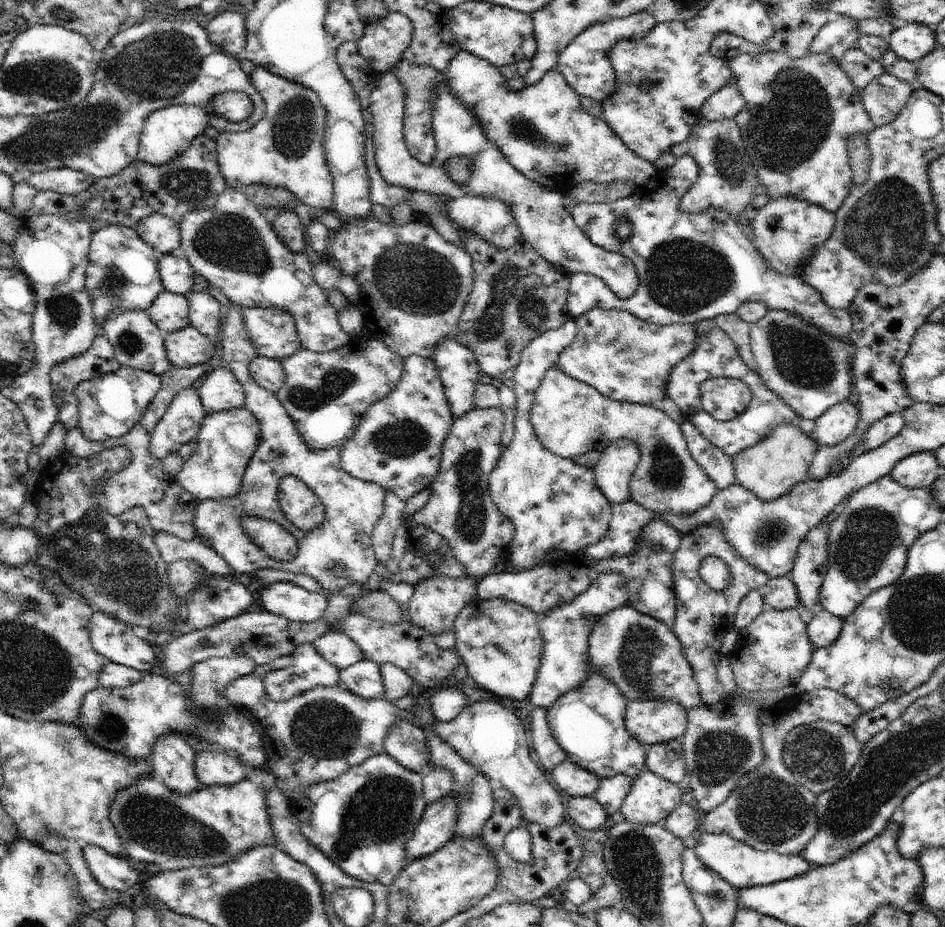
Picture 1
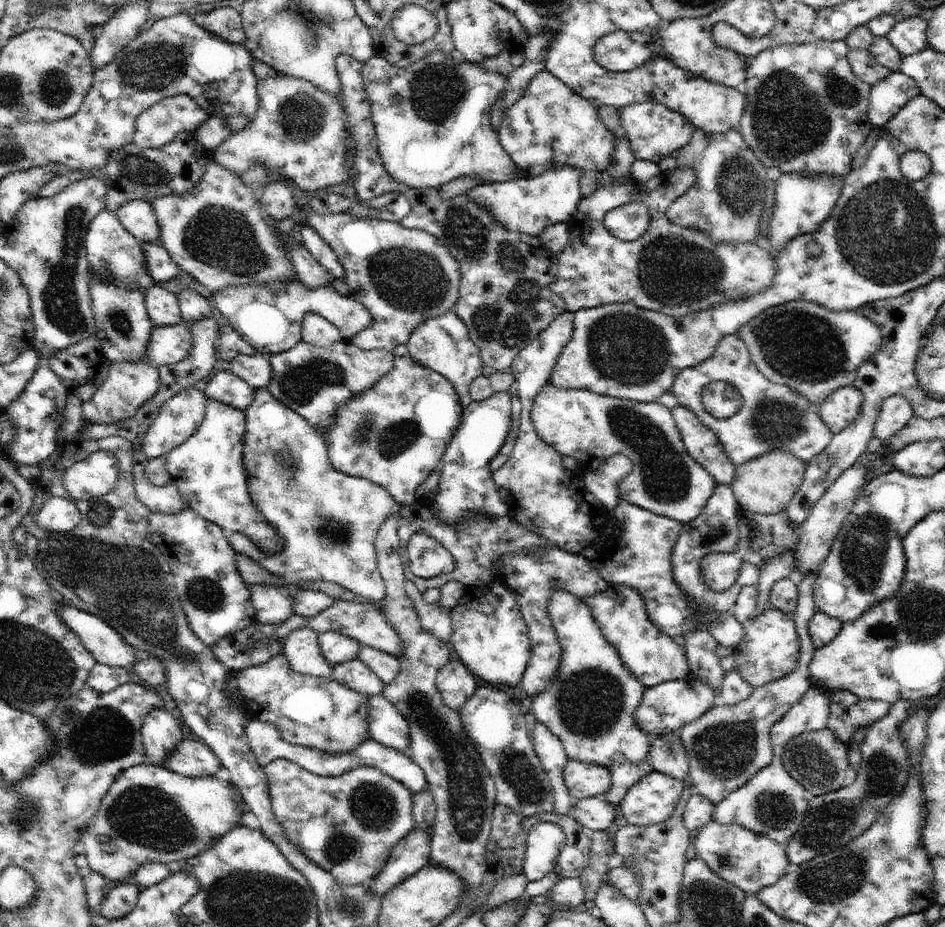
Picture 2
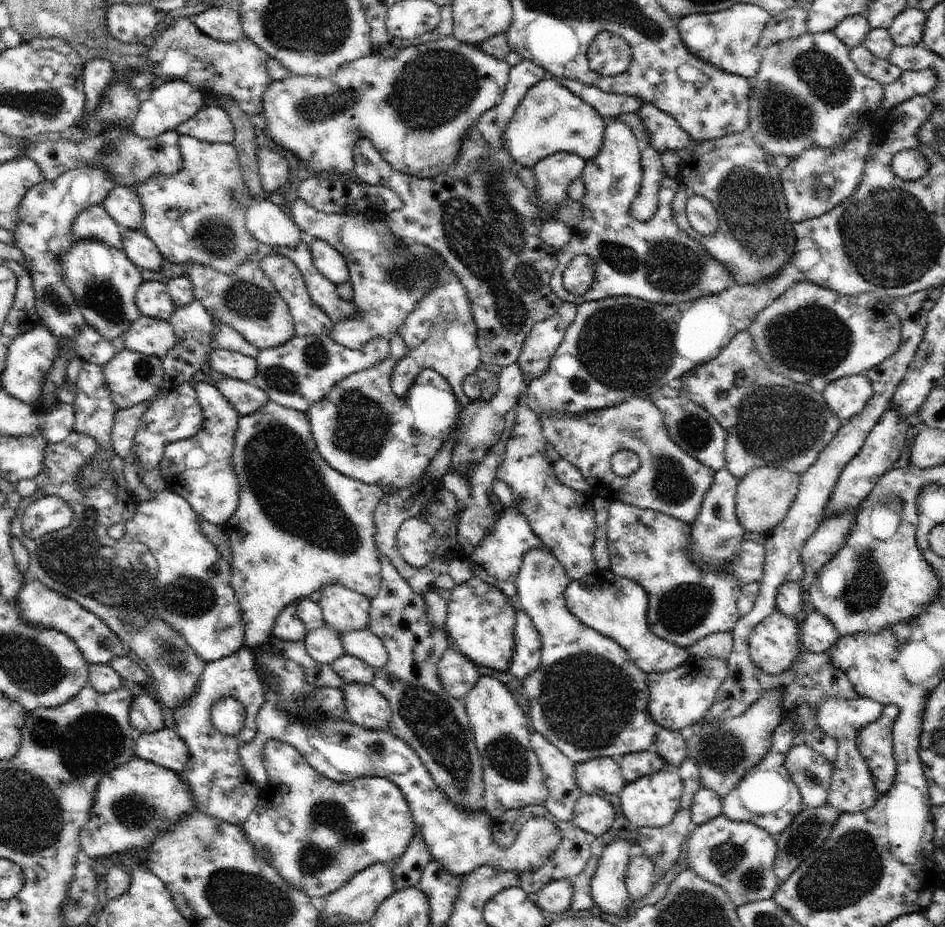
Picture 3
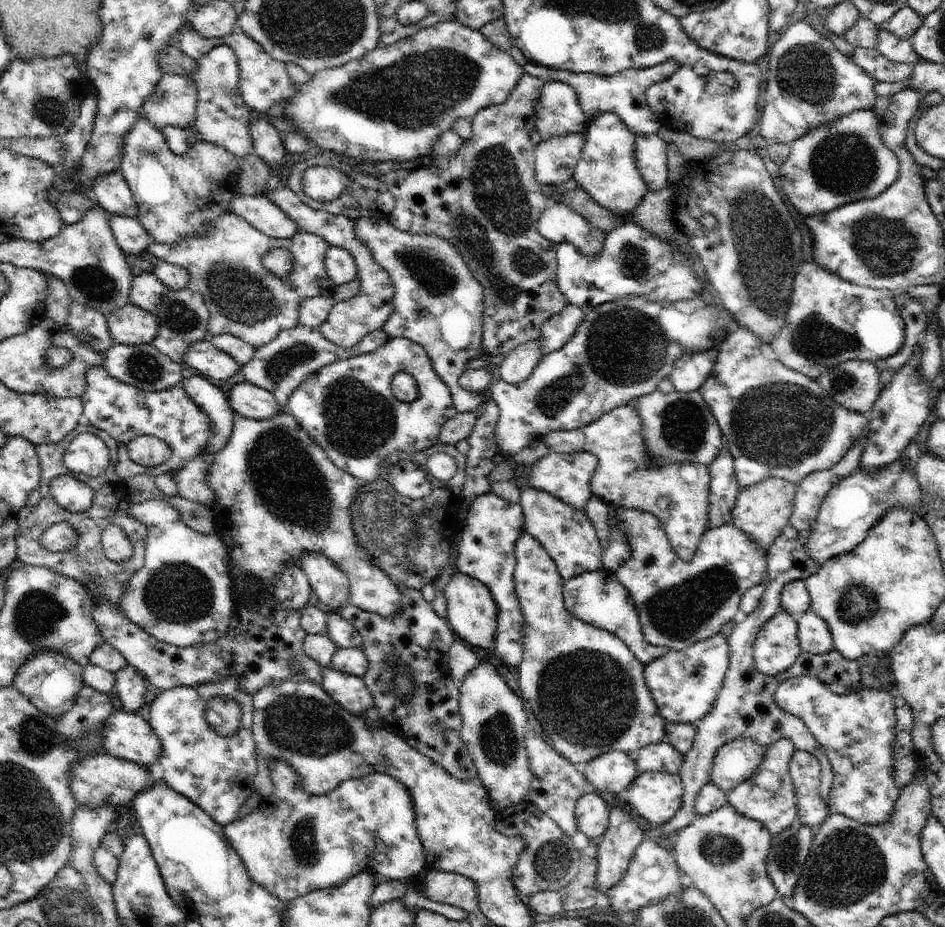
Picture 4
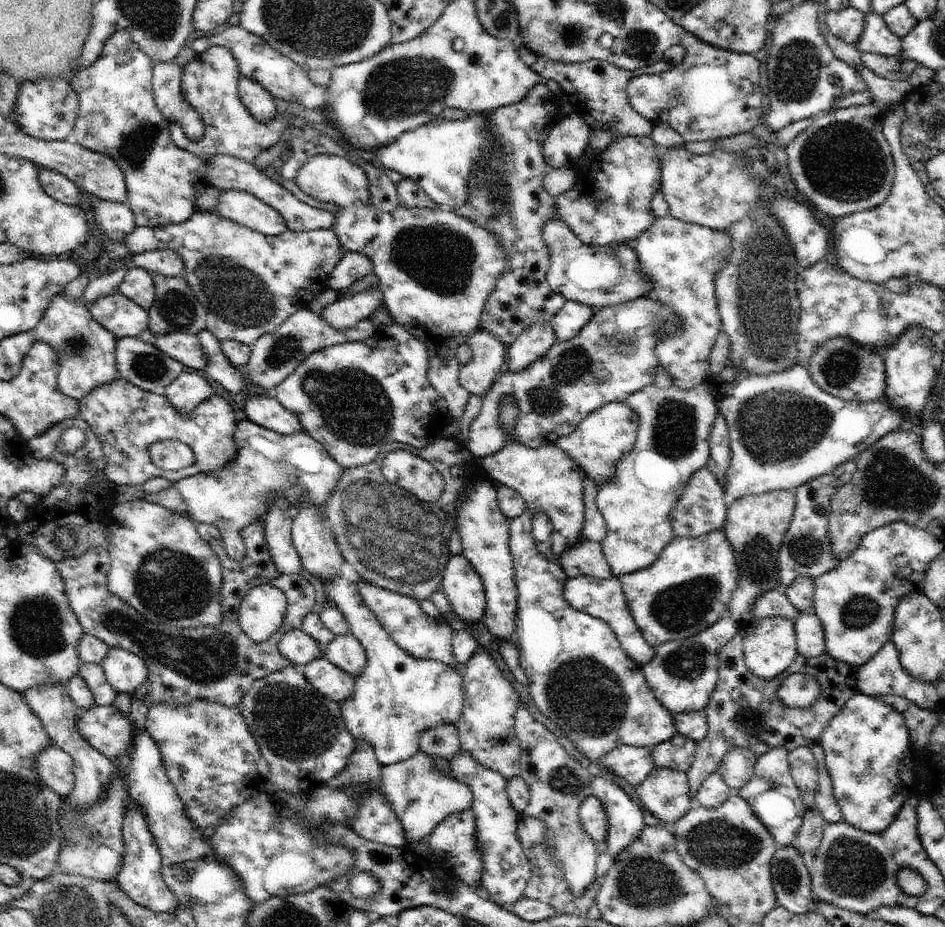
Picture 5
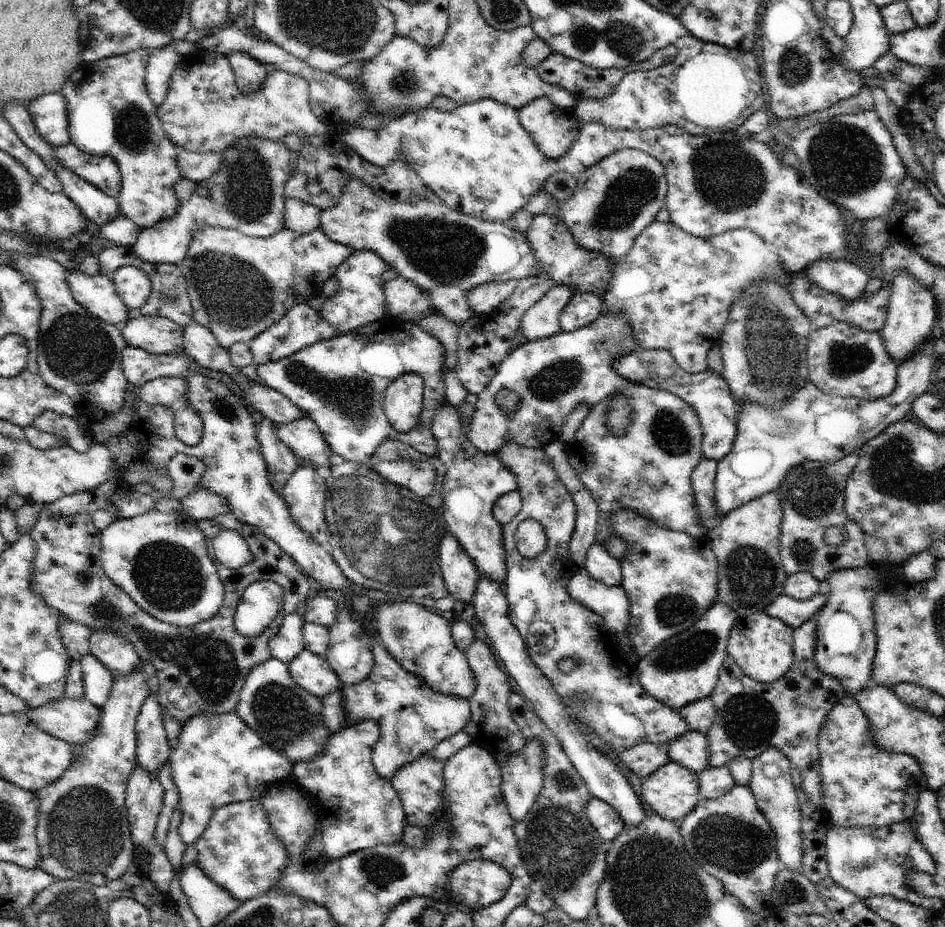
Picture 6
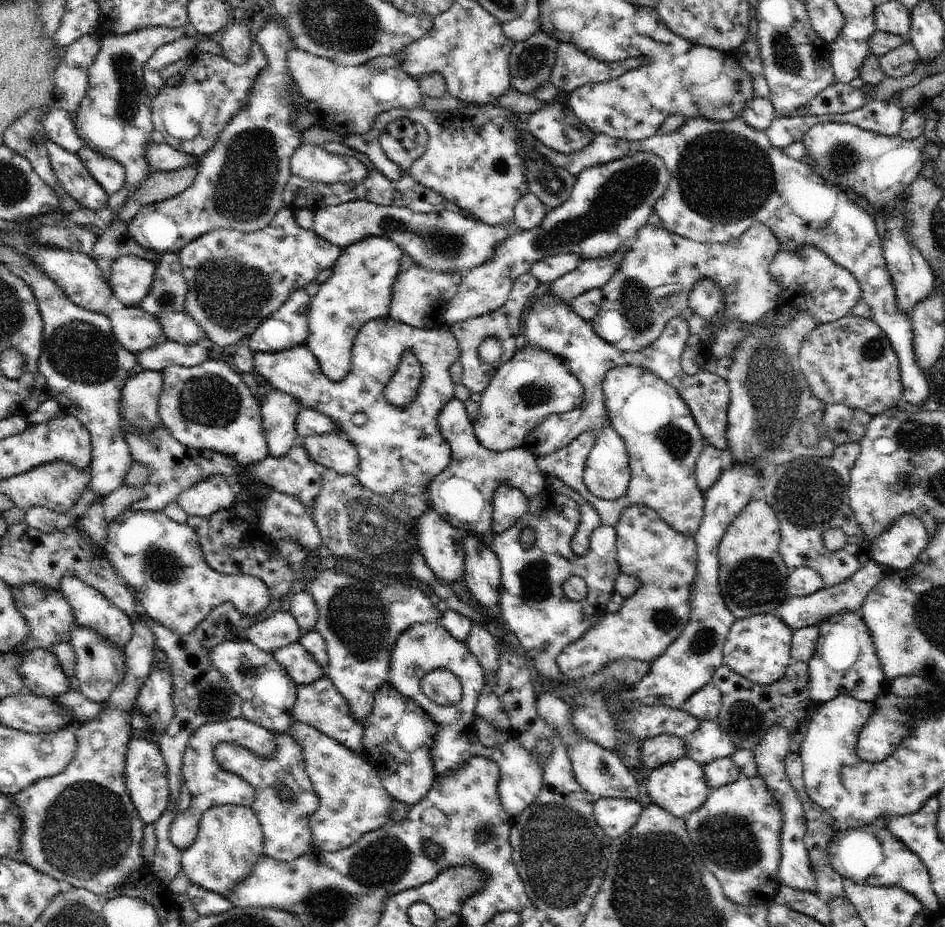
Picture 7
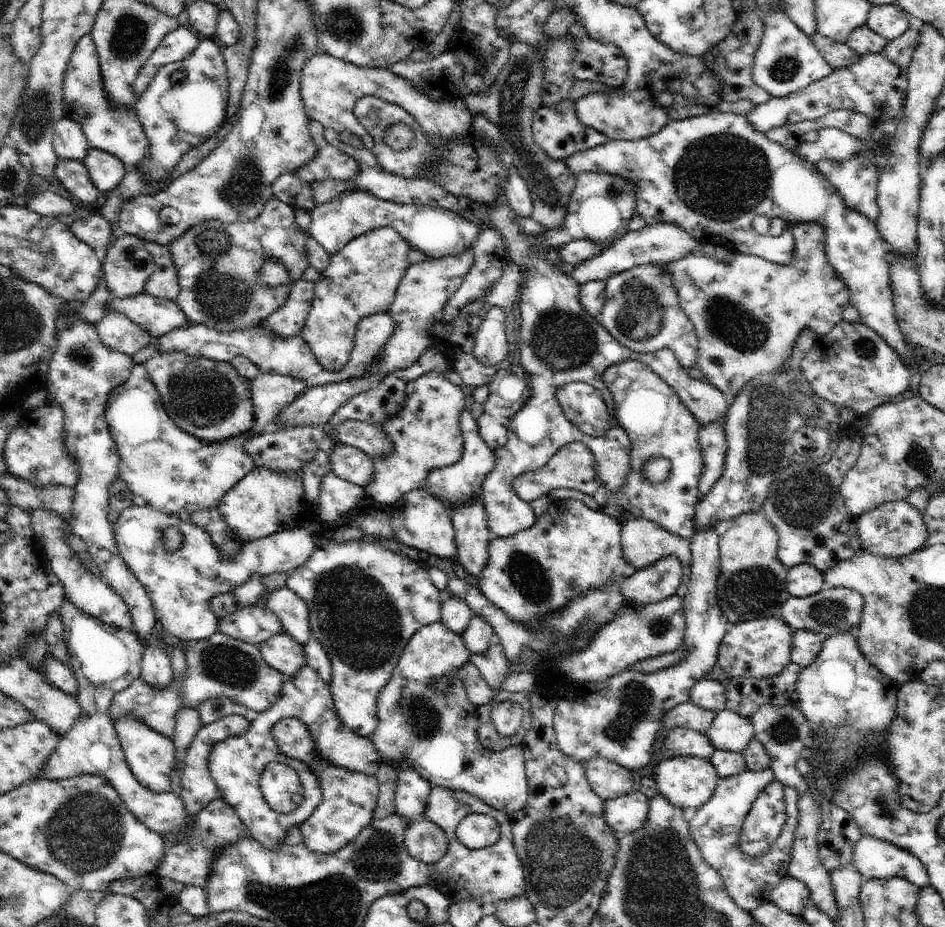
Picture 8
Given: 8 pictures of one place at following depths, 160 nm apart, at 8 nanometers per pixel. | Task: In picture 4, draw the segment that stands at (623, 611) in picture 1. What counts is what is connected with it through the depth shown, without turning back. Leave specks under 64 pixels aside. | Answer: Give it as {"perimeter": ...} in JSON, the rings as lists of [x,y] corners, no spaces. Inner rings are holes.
{"perimeter":[[[604,566],[597,571],[582,573],[567,580],[563,586],[563,603],[573,617],[590,624],[590,626],[607,630],[610,634],[616,635],[643,665],[662,658],[670,651],[666,647],[654,646],[644,638],[633,598],[615,573]]]}

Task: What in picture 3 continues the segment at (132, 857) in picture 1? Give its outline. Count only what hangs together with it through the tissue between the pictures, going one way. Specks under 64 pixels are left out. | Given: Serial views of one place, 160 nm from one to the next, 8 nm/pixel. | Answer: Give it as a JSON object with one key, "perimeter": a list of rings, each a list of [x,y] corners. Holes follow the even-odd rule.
{"perimeter":[[[134,757],[130,762],[115,768],[99,780],[91,817],[80,831],[81,856],[88,856],[94,862],[99,862],[101,858],[108,858],[114,854],[126,854],[128,850],[144,850],[156,840],[156,837],[178,825],[196,810],[198,808],[192,791],[177,772]]]}

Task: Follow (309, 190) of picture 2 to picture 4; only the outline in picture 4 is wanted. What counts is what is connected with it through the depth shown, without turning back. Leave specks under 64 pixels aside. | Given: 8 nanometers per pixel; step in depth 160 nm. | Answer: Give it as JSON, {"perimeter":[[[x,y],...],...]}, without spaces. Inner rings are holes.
{"perimeter":[[[456,18],[452,21],[444,21],[434,26],[422,29],[410,38],[405,38],[387,47],[376,47],[367,52],[362,58],[347,62],[339,67],[332,67],[312,75],[312,78],[299,86],[293,97],[285,100],[284,117],[278,122],[282,129],[296,130],[309,141],[312,146],[316,144],[325,152],[334,152],[344,158],[356,158],[357,160],[370,160],[370,162],[399,162],[405,163],[420,157],[428,157],[433,152],[436,141],[441,134],[449,131],[458,119],[472,119],[473,116],[483,108],[502,104],[508,95],[515,89],[519,78],[524,72],[523,67],[518,66],[512,57],[503,50],[496,48],[489,40],[484,38],[480,31],[460,24]]]}

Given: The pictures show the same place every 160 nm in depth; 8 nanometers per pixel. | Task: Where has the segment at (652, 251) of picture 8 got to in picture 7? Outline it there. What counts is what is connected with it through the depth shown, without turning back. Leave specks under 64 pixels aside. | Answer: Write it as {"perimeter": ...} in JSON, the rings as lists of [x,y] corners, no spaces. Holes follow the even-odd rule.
{"perimeter":[[[627,245],[618,248],[614,254],[603,258],[584,259],[574,271],[558,278],[550,286],[550,294],[558,296],[562,302],[571,304],[578,296],[593,290],[603,288],[606,282],[616,274],[628,252]]]}

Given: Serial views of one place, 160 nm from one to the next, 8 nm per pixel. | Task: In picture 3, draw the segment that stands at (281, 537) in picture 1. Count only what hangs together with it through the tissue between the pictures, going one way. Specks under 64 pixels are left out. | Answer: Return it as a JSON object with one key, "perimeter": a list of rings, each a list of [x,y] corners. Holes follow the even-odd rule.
{"perimeter":[[[202,382],[193,387],[205,416],[202,428],[193,437],[170,443],[157,467],[167,488],[187,500],[197,515],[212,524],[225,525],[236,514],[240,500],[241,484],[232,461],[241,416],[213,383]]]}

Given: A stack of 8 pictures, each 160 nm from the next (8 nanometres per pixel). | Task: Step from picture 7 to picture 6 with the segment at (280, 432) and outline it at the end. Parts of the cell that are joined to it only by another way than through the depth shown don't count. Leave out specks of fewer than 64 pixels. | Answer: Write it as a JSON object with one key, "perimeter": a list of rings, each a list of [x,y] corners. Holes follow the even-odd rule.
{"perimeter":[[[264,417],[257,426],[257,436],[267,464],[268,480],[273,489],[282,496],[284,486],[296,472],[299,462],[288,445],[275,435],[274,422]]]}

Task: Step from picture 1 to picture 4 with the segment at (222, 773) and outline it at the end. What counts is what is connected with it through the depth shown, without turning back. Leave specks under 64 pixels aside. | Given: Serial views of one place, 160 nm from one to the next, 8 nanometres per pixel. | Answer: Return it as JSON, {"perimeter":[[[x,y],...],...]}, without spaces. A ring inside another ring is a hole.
{"perimeter":[[[119,707],[105,721],[103,745],[106,754],[149,767],[160,760],[163,748],[150,723]]]}

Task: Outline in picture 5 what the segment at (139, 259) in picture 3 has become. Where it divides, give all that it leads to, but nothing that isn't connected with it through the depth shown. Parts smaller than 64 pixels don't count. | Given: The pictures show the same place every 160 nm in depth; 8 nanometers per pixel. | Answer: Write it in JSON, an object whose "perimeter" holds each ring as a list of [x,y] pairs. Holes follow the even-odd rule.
{"perimeter":[[[90,194],[89,199],[94,220],[108,242],[125,242],[125,238],[137,227],[128,204],[105,201]]]}

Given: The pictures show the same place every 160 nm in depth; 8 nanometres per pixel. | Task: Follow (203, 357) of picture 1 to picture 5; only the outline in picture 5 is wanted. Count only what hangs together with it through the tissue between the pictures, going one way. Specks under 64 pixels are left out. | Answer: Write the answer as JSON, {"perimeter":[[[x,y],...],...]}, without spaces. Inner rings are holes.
{"perimeter":[[[118,292],[105,295],[89,308],[95,318],[117,339],[138,337],[149,328],[149,314],[139,304]]]}

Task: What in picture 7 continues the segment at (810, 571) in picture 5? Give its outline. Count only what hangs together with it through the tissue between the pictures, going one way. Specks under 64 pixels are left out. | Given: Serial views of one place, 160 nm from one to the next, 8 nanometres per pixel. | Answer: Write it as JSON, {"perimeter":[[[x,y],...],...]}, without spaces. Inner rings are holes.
{"perimeter":[[[850,442],[836,446],[830,456],[796,458],[768,476],[763,487],[766,495],[763,500],[768,502],[779,521],[779,554],[786,567],[791,571],[801,567],[814,570],[823,578],[824,587],[846,582],[871,562],[870,547],[856,523],[848,499],[850,472],[860,452],[860,442]],[[832,529],[844,530],[846,534],[844,548],[836,552],[824,546],[824,532]]]}

